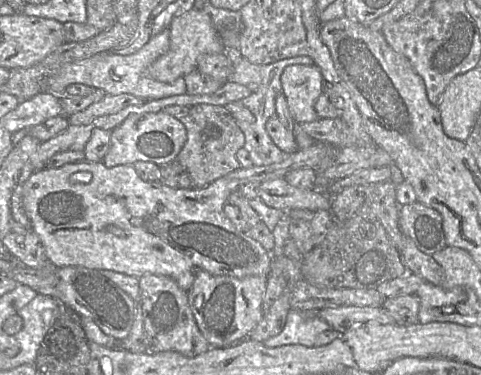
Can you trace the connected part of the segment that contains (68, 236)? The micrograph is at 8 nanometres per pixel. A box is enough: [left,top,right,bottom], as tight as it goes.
[23,155,296,291]

